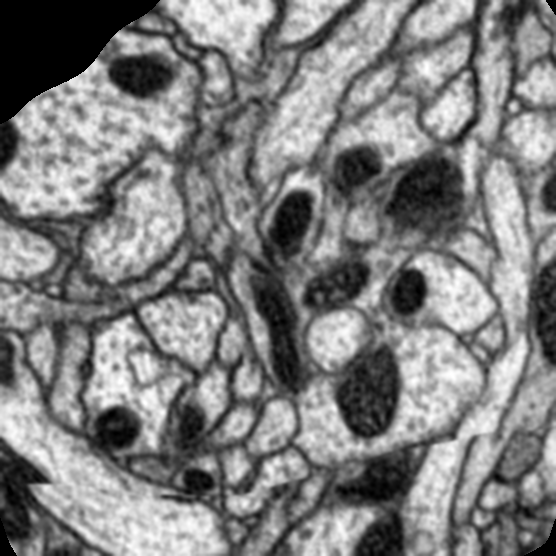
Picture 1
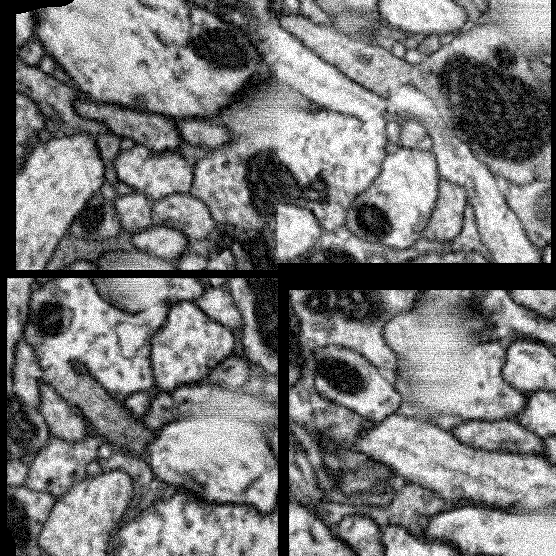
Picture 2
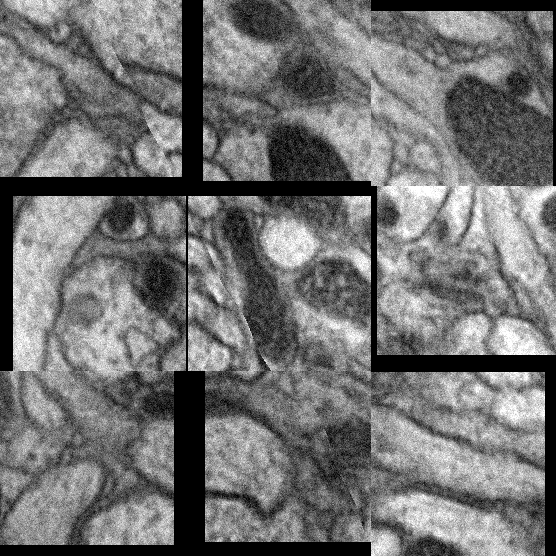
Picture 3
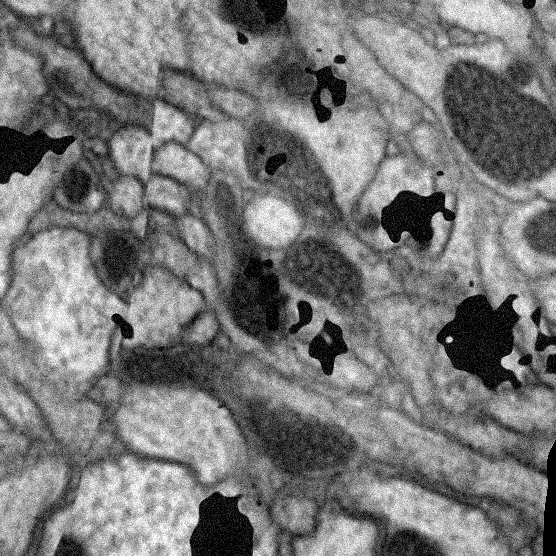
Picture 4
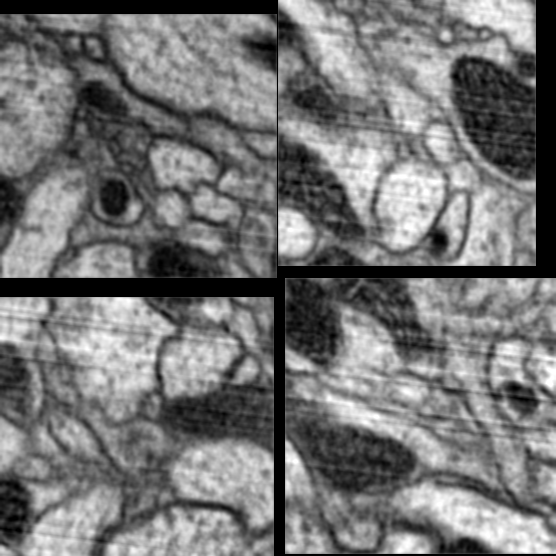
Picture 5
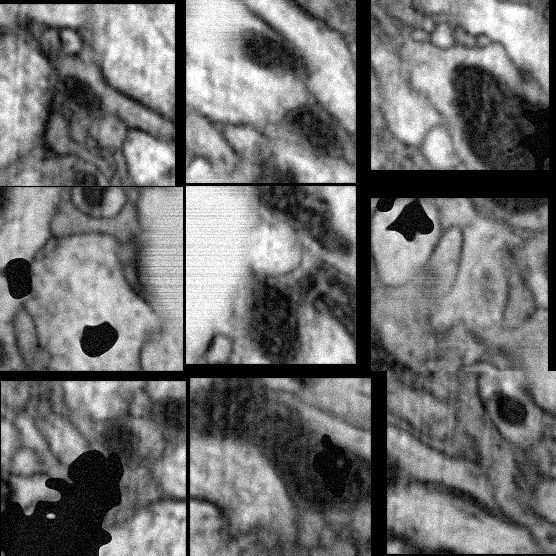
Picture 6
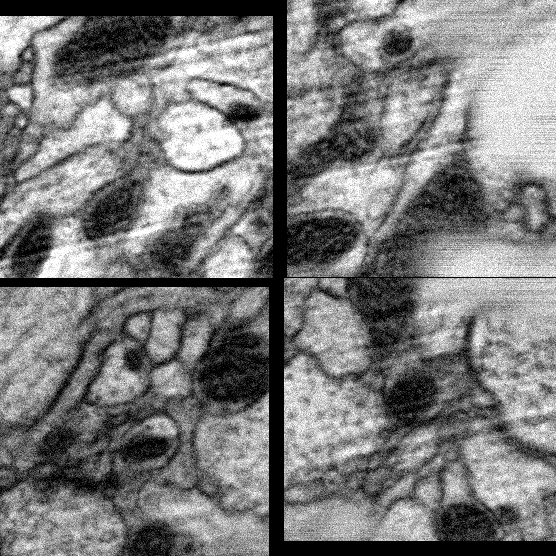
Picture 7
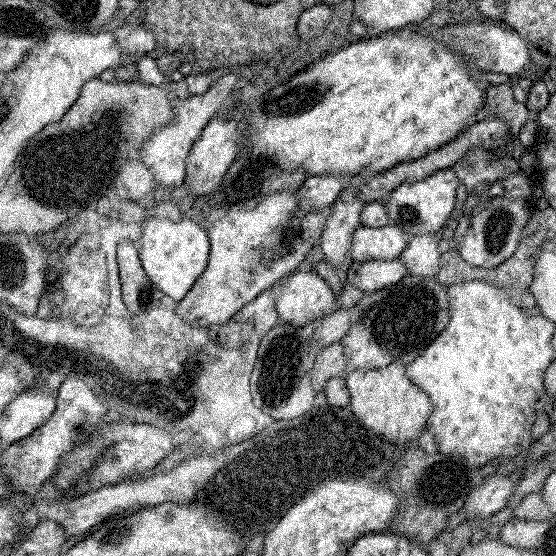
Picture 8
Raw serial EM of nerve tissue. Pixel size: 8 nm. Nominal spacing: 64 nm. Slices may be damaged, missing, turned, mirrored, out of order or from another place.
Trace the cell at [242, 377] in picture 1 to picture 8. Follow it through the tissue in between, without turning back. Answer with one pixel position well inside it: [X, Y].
[330, 328]

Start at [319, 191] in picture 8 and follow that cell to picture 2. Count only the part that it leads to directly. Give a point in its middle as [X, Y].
[200, 132]

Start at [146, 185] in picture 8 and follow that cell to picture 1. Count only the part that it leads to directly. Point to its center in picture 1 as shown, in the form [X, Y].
[490, 335]

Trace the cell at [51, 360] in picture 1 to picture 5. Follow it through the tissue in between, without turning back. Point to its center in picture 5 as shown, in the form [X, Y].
[80, 440]

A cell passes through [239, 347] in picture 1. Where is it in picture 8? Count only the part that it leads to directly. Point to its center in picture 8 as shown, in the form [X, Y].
[331, 361]

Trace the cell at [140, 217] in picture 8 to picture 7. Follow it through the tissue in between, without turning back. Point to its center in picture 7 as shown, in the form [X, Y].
[160, 103]

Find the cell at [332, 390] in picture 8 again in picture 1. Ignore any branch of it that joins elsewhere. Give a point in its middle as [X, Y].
[198, 275]

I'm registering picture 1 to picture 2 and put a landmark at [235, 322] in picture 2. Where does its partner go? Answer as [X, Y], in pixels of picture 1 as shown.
[237, 313]

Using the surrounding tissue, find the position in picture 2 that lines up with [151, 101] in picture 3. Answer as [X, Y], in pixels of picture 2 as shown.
[145, 144]

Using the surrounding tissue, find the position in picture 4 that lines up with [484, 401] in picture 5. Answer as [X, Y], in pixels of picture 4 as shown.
[430, 393]

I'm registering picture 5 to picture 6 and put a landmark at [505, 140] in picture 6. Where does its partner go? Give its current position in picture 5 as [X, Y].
[509, 133]

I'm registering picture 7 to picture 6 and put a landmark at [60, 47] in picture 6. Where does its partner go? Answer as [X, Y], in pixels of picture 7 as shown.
[5, 468]

